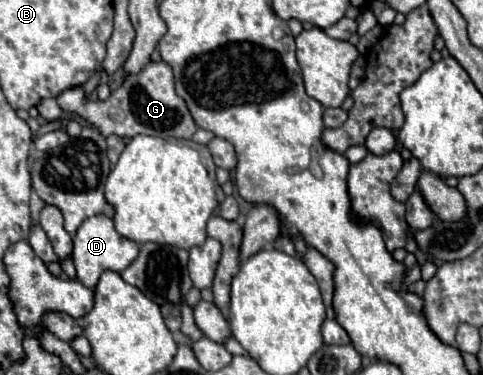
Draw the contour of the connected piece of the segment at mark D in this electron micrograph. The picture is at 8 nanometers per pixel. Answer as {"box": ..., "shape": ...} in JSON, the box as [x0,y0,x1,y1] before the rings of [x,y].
{"box":[72,214,140,288],"shape":[[[102,214],[98,216],[92,216],[88,220],[82,222],[82,226],[78,228],[76,236],[74,236],[74,252],[72,252],[72,260],[74,260],[74,266],[76,266],[76,272],[78,272],[78,280],[88,286],[88,288],[94,288],[100,274],[104,270],[112,270],[112,272],[122,272],[126,270],[138,256],[140,252],[140,246],[124,236],[120,236],[114,228],[114,222]]]}

